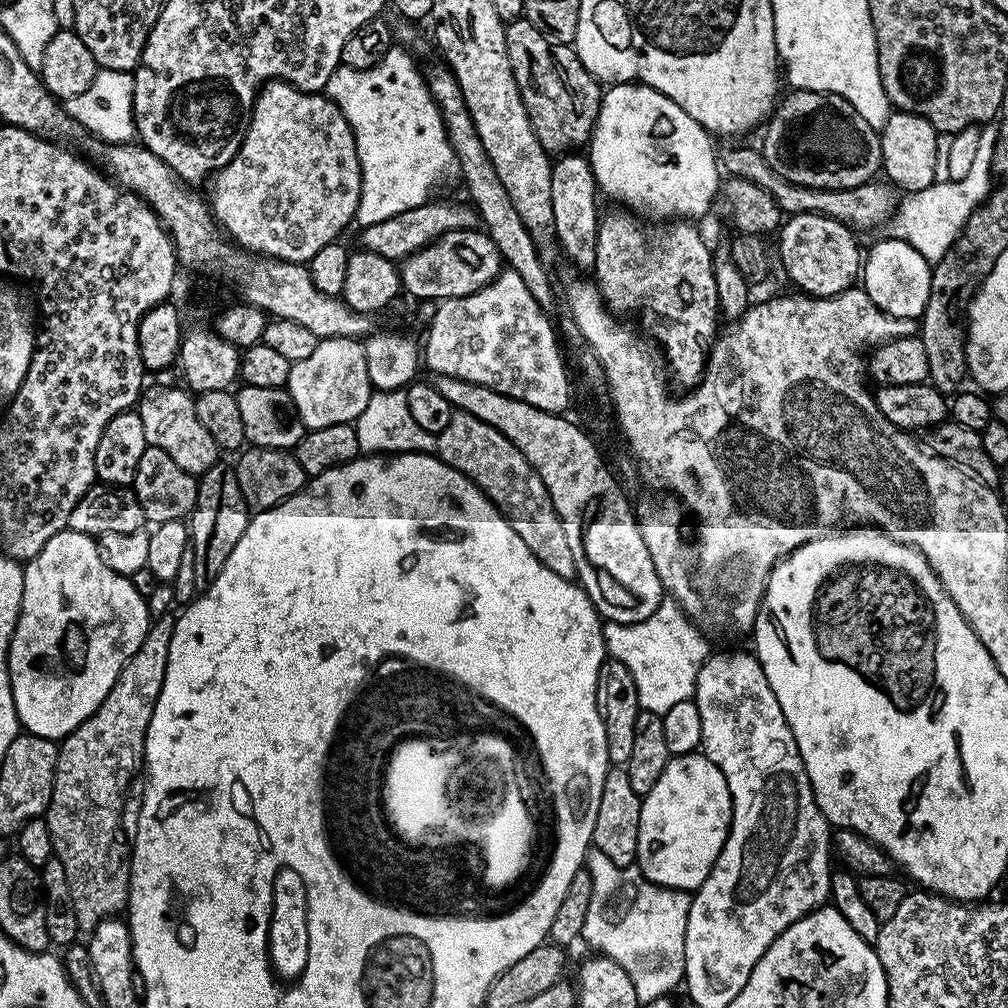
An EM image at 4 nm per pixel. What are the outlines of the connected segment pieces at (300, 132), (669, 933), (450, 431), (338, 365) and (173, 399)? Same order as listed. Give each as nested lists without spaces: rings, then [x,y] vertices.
[[[273,80],[264,85],[260,89],[255,104],[252,106],[252,115],[248,121],[248,129],[244,135],[244,141],[242,146],[238,150],[238,154],[233,158],[225,168],[220,169],[219,172],[215,173],[211,177],[210,185],[212,184],[212,196],[210,195],[210,209],[216,218],[216,223],[220,225],[221,229],[226,233],[229,241],[235,242],[239,247],[243,248],[245,252],[253,253],[257,256],[268,256],[271,260],[285,260],[286,262],[294,262],[295,264],[307,265],[310,258],[314,258],[314,254],[318,254],[318,250],[322,250],[322,246],[333,243],[337,239],[336,236],[344,227],[349,223],[350,225],[355,221],[356,211],[359,208],[360,191],[362,190],[362,174],[360,173],[358,150],[355,149],[355,136],[352,133],[352,128],[349,126],[346,118],[343,116],[342,110],[339,109],[338,105],[335,104],[327,95],[321,94],[320,92],[302,92],[300,89],[295,88],[292,84],[282,80]]]
[[[589,849],[586,861],[591,876],[591,898],[589,911],[583,926],[581,939],[588,942],[601,955],[618,962],[634,984],[641,1005],[662,996],[669,995],[672,988],[683,983],[685,972],[685,934],[692,905],[691,895],[680,889],[662,888],[644,879],[637,865],[622,869],[614,865],[606,854]]]
[[[453,411],[446,430],[435,433],[435,438],[435,455],[454,470],[466,474],[466,478],[470,478],[488,495],[488,500],[507,518],[510,526],[514,526],[514,530],[518,530],[522,542],[526,542],[526,546],[530,546],[530,550],[534,550],[534,554],[543,564],[550,566],[550,570],[554,570],[554,574],[572,580],[576,576],[576,563],[574,554],[570,554],[570,546],[566,542],[566,530],[562,530],[562,522],[550,502],[550,494],[546,490],[542,478],[532,469],[530,462],[526,462],[526,458],[522,458],[522,454],[518,454],[516,447],[501,432],[494,430],[494,426],[474,418],[474,414],[458,411]]]
[[[337,336],[321,339],[310,358],[302,358],[302,362],[292,365],[286,391],[291,407],[296,407],[295,415],[305,429],[355,422],[363,412],[369,411],[371,404],[368,403],[374,397],[370,374],[366,374],[363,343],[359,339]]]
[[[183,387],[151,388],[138,401],[142,430],[146,430],[146,442],[153,448],[166,450],[166,454],[170,454],[170,458],[174,458],[182,470],[199,478],[206,470],[210,470],[210,466],[218,463],[222,452],[216,447],[214,438],[210,438],[206,426],[198,422],[195,399]]]

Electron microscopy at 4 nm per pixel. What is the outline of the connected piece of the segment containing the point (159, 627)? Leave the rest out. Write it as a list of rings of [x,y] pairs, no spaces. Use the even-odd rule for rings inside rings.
[[[172,614],[163,615],[160,619],[153,619],[148,628],[148,633],[142,640],[142,644],[135,650],[133,657],[130,658],[124,666],[121,673],[118,674],[117,680],[110,687],[110,692],[106,694],[106,698],[101,702],[96,710],[77,728],[59,741],[58,762],[56,763],[56,773],[54,774],[54,786],[52,787],[52,797],[48,803],[48,811],[46,819],[48,821],[48,829],[50,830],[50,838],[52,839],[52,850],[55,859],[62,862],[62,866],[66,869],[66,879],[70,882],[70,898],[72,899],[72,909],[78,918],[78,926],[81,933],[90,934],[98,926],[98,922],[102,922],[105,918],[115,917],[117,914],[125,911],[128,903],[128,869],[130,867],[130,840],[126,835],[124,837],[124,796],[123,792],[127,790],[128,783],[132,780],[132,775],[137,771],[141,771],[144,762],[144,743],[146,742],[146,730],[150,726],[150,718],[154,714],[154,706],[160,697],[162,690],[162,682],[166,678],[166,670],[168,669],[168,659],[170,658],[170,646],[172,645],[172,635],[174,634],[174,626],[176,625],[176,616]]]

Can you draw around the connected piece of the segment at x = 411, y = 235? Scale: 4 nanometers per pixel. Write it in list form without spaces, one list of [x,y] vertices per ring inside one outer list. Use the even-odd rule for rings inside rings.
[[[436,200],[418,205],[402,214],[395,214],[386,221],[377,222],[365,227],[360,233],[360,240],[365,249],[374,254],[382,254],[382,258],[393,262],[403,262],[410,254],[422,250],[426,245],[440,240],[444,234],[450,234],[454,230],[475,229],[478,217],[471,203],[451,204],[448,200]]]

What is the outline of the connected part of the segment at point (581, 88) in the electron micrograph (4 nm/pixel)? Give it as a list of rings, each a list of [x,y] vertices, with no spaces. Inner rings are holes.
[[[526,19],[511,21],[504,33],[510,70],[514,72],[514,82],[518,84],[538,142],[549,154],[583,149],[591,141],[600,113],[601,81],[585,70],[572,44],[550,42]],[[564,72],[568,73],[564,76]]]

